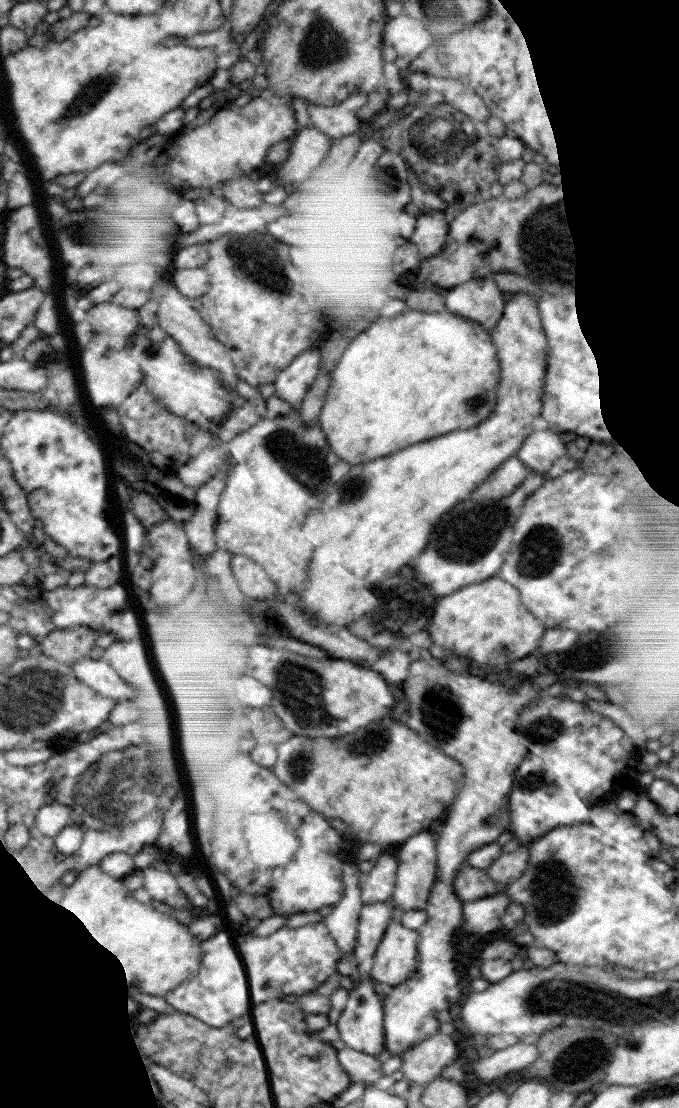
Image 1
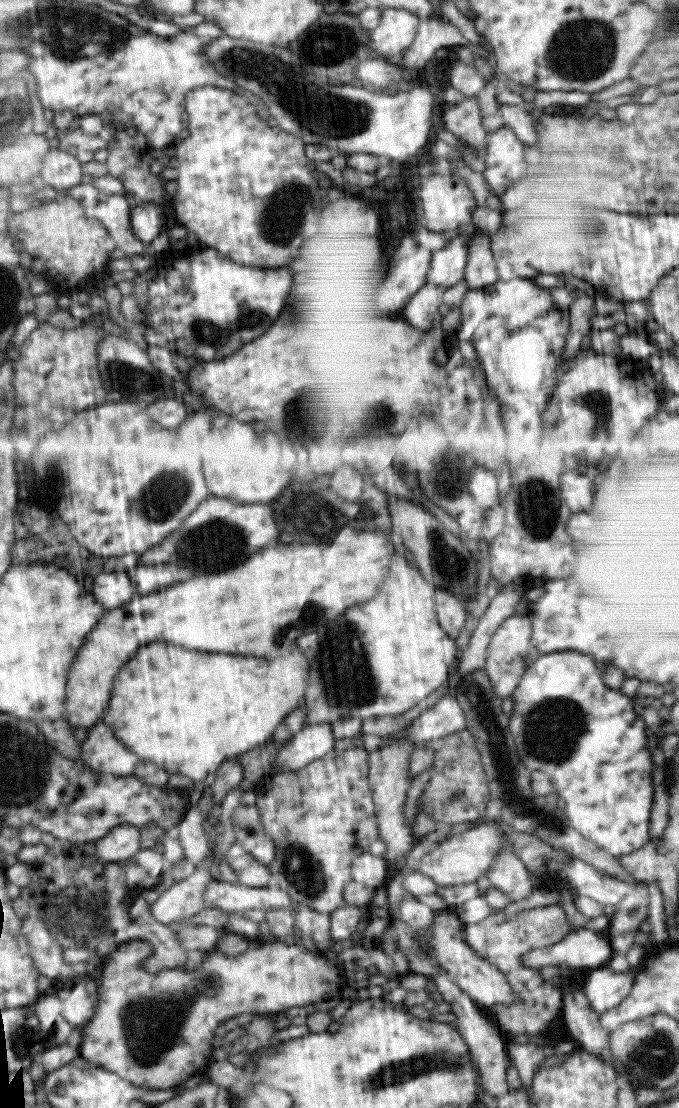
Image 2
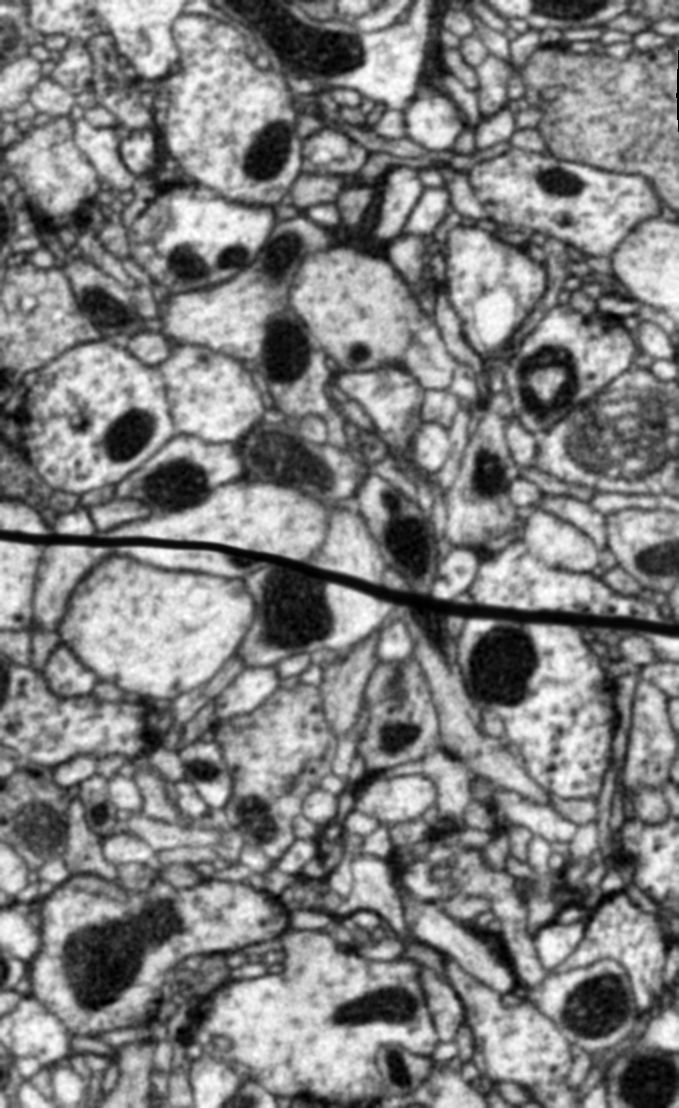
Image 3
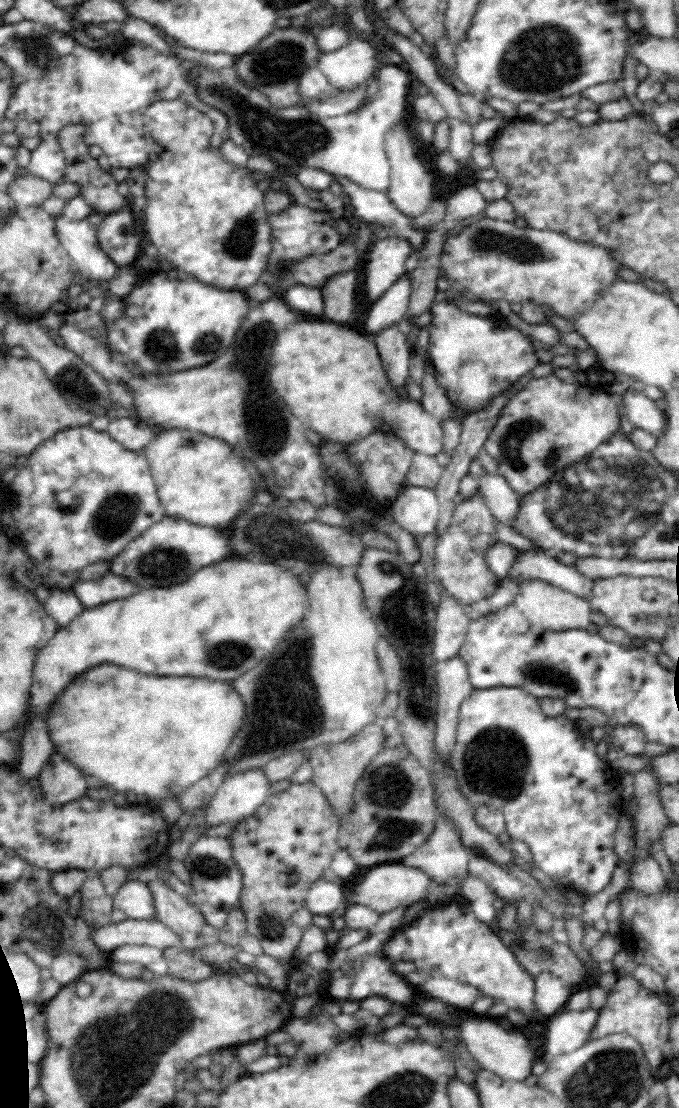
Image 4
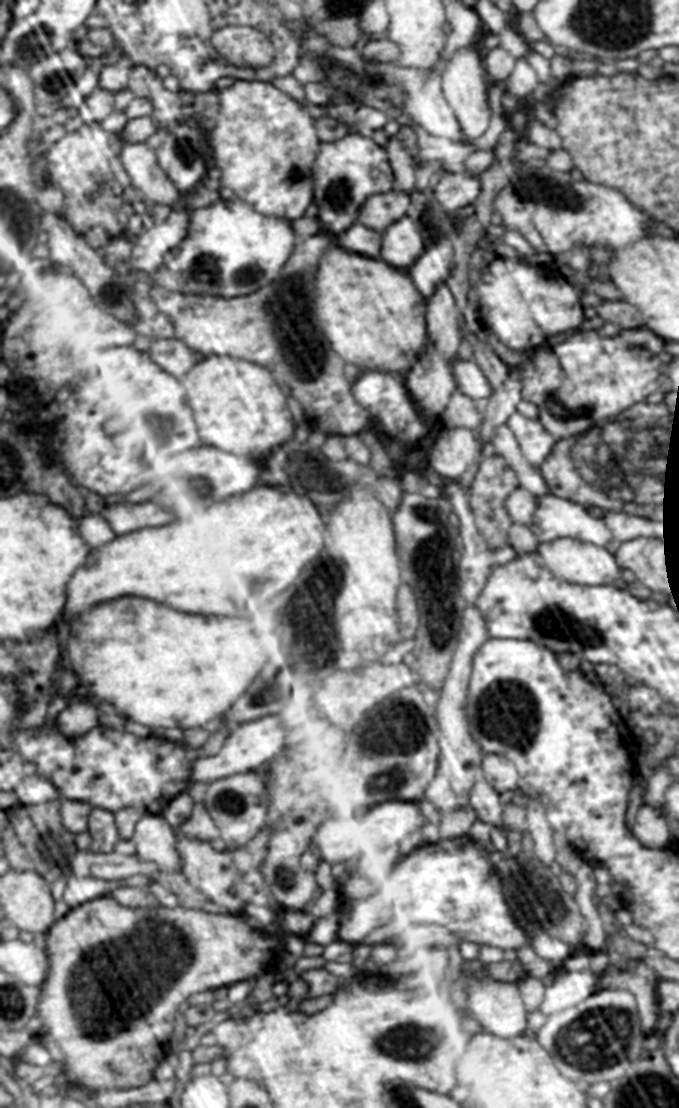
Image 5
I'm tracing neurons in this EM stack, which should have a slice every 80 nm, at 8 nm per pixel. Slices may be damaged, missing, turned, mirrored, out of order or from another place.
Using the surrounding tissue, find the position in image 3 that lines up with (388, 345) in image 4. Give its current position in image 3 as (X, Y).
(408, 269)

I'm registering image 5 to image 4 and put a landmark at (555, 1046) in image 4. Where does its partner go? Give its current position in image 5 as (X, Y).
(546, 1000)

